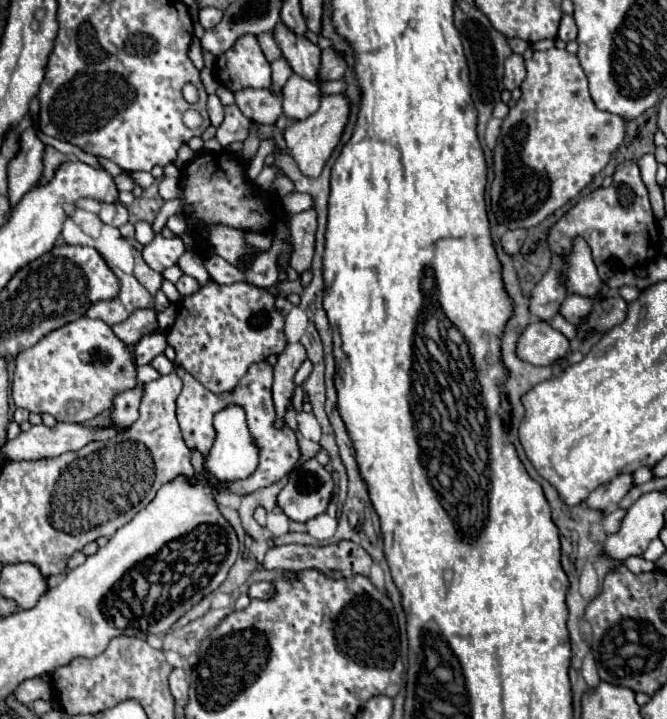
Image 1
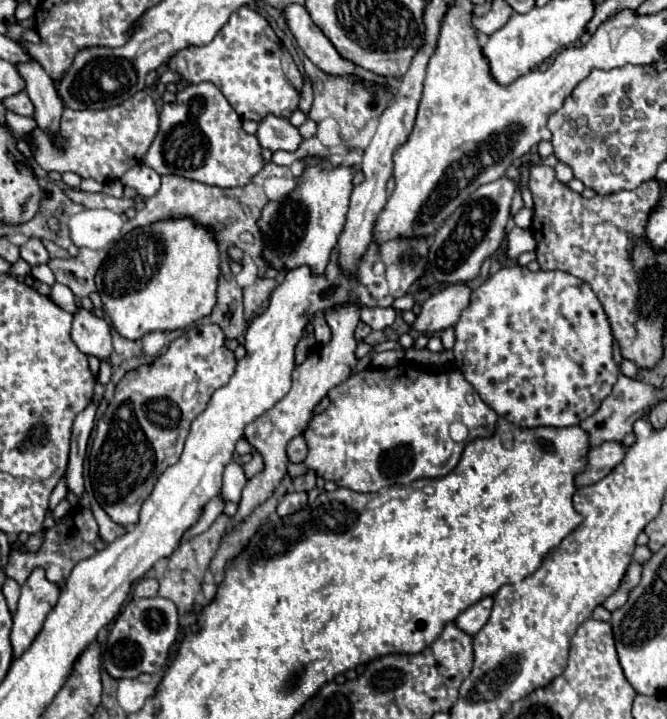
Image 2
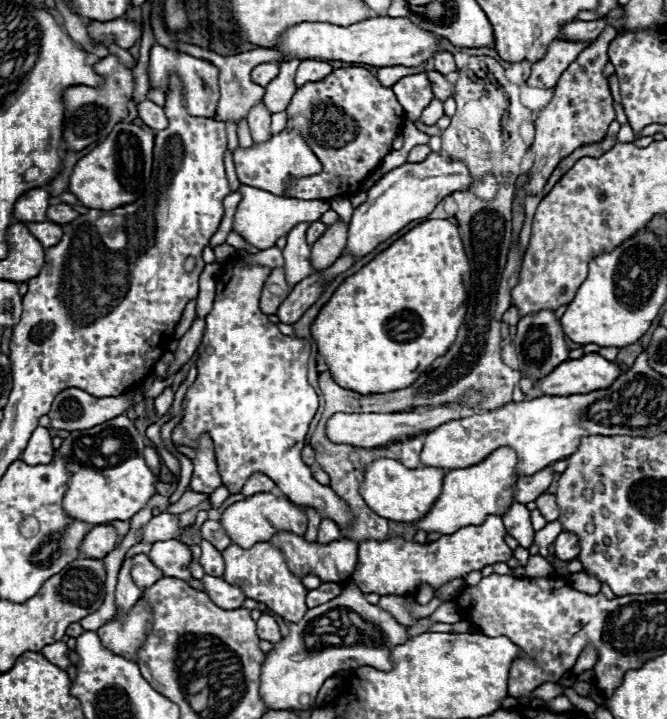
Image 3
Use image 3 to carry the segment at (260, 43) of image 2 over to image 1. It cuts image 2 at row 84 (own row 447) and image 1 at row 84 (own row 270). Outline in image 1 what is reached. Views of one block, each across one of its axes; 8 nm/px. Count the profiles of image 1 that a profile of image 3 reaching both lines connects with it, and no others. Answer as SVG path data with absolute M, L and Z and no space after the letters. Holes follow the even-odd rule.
M240 36L240 40L218 58L216 68L220 82L232 92L270 86L270 64L262 54L256 36Z

